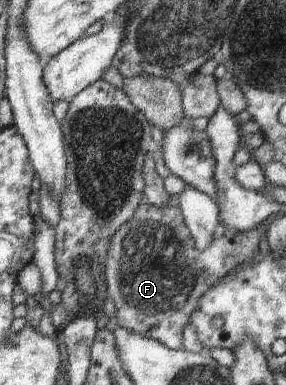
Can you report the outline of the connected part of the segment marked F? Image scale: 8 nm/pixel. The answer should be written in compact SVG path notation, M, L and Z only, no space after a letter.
M147 202L139 204L133 217L110 237L103 255L108 297L115 303L118 325L144 338L157 340L169 349L185 349L182 342L183 329L190 323L197 302L209 288L216 286L239 264L251 260L260 253L259 245L261 239L267 236L269 223L267 220L260 227L248 232L235 232L219 224L214 231L210 246L205 251L199 251L177 206L154 206Z

